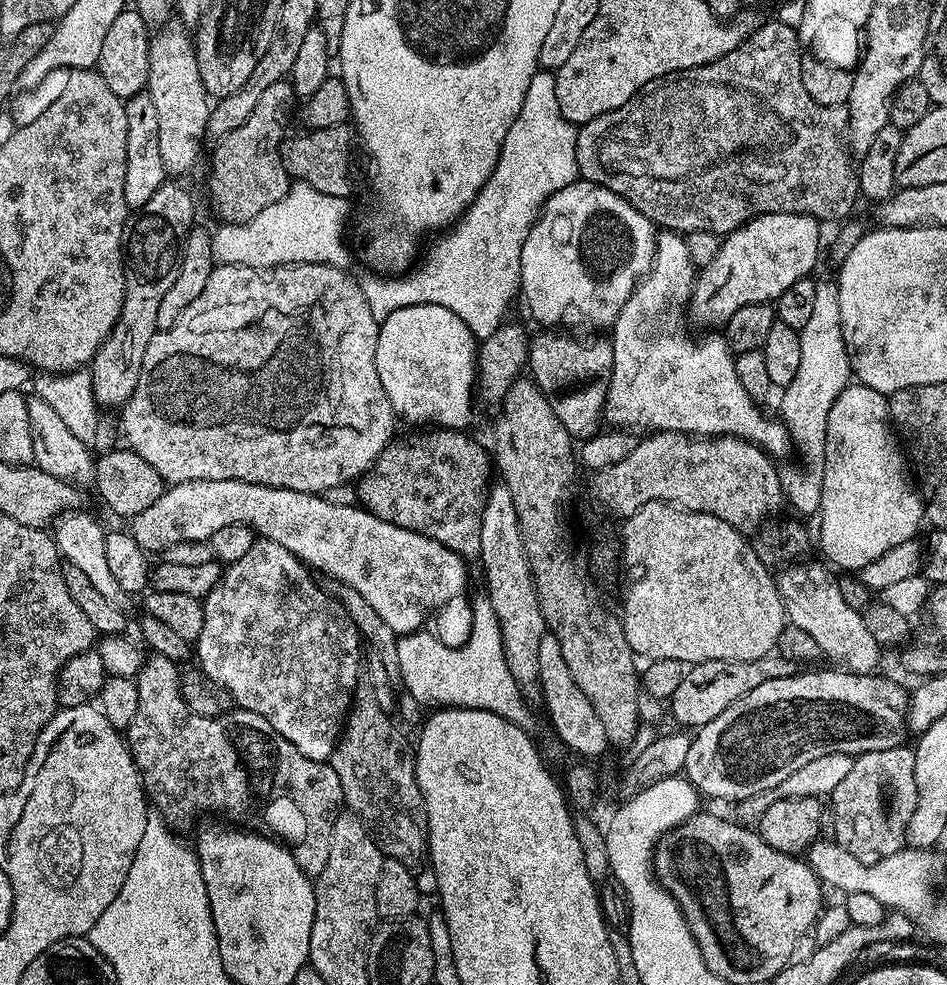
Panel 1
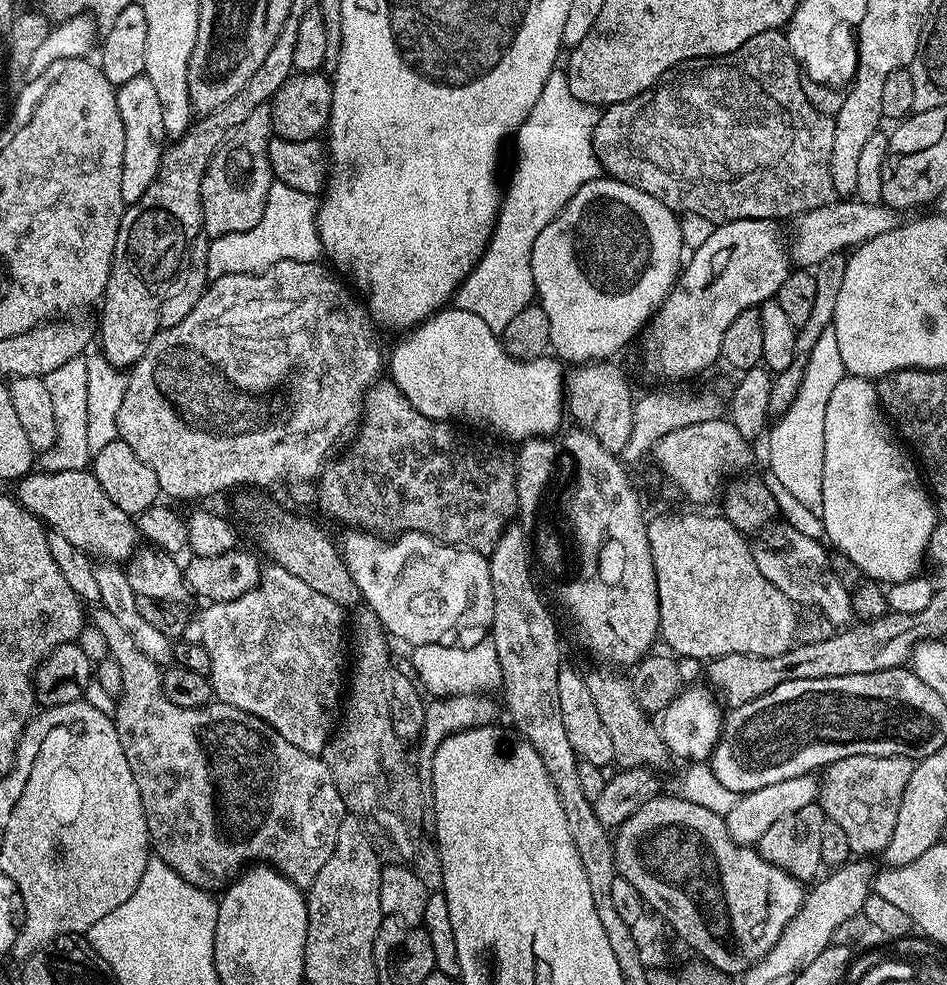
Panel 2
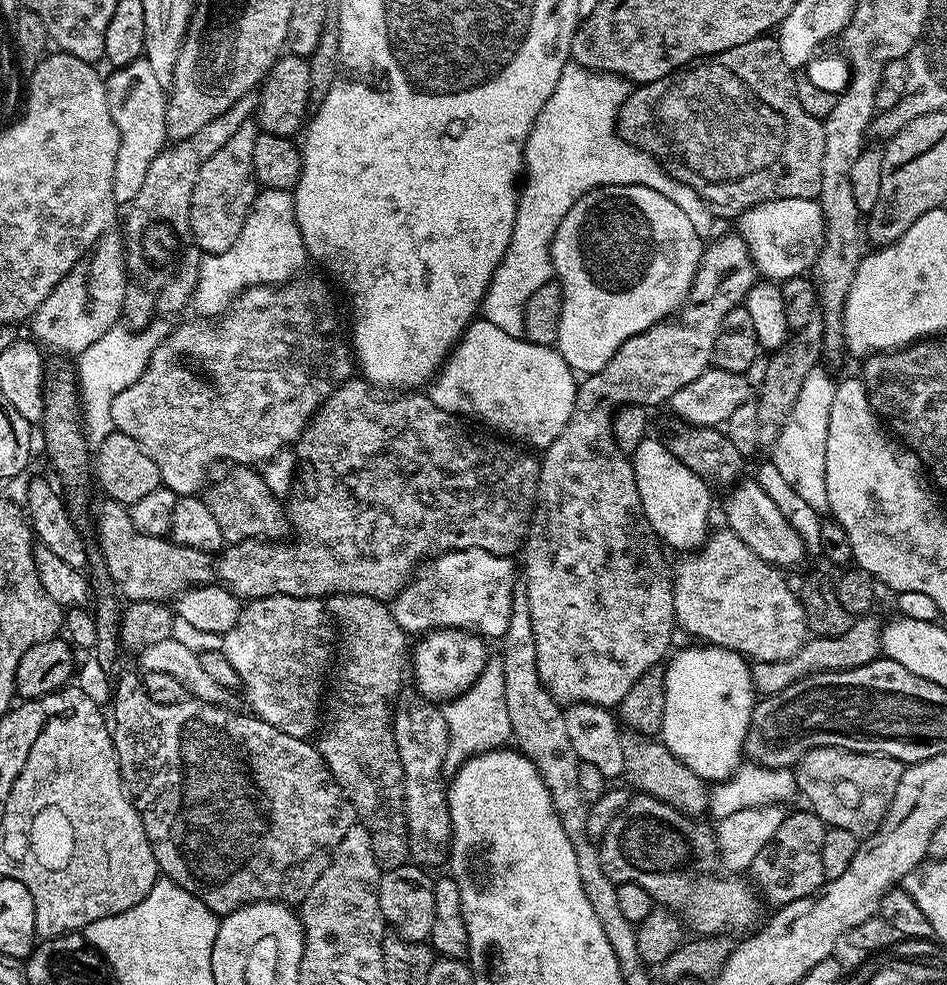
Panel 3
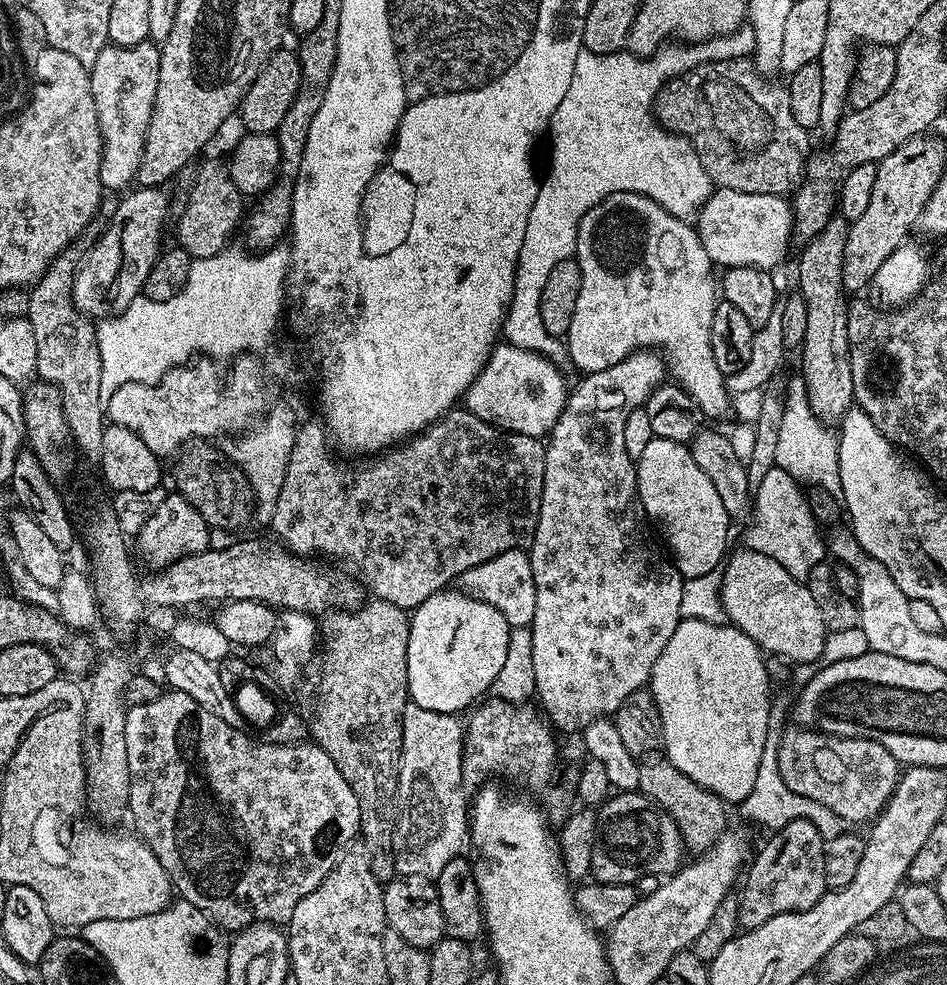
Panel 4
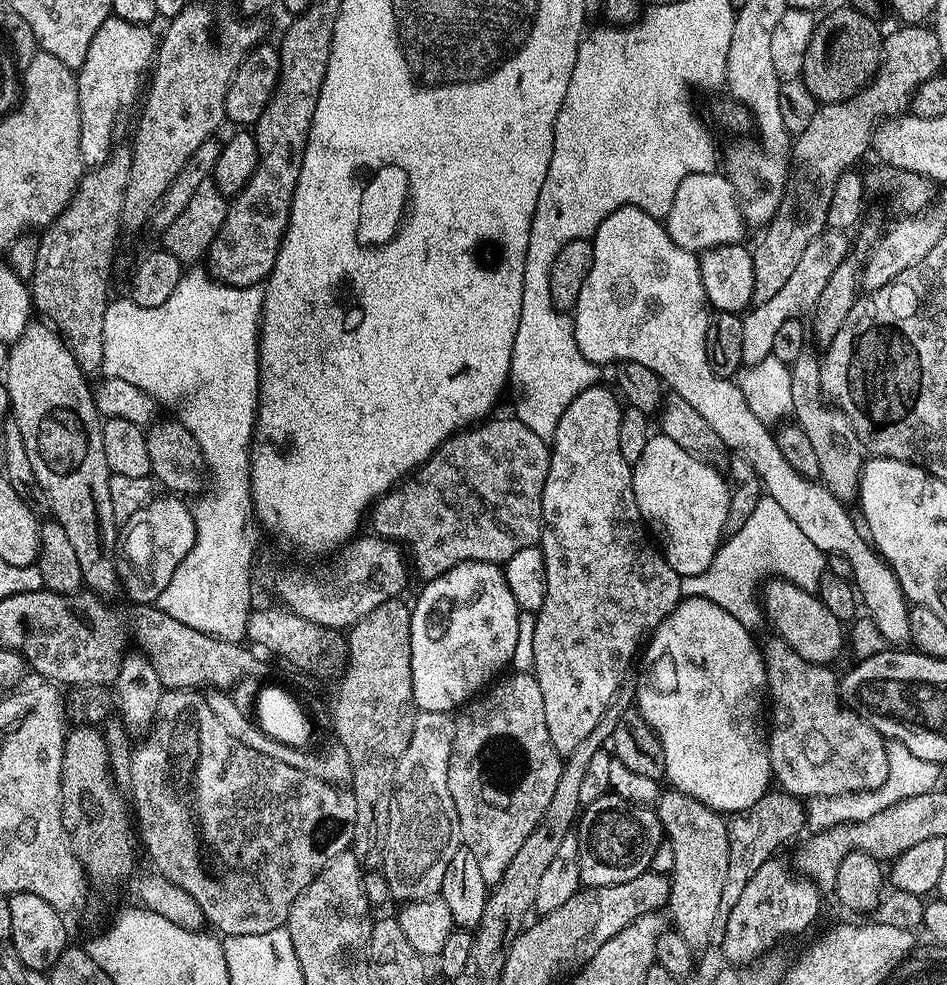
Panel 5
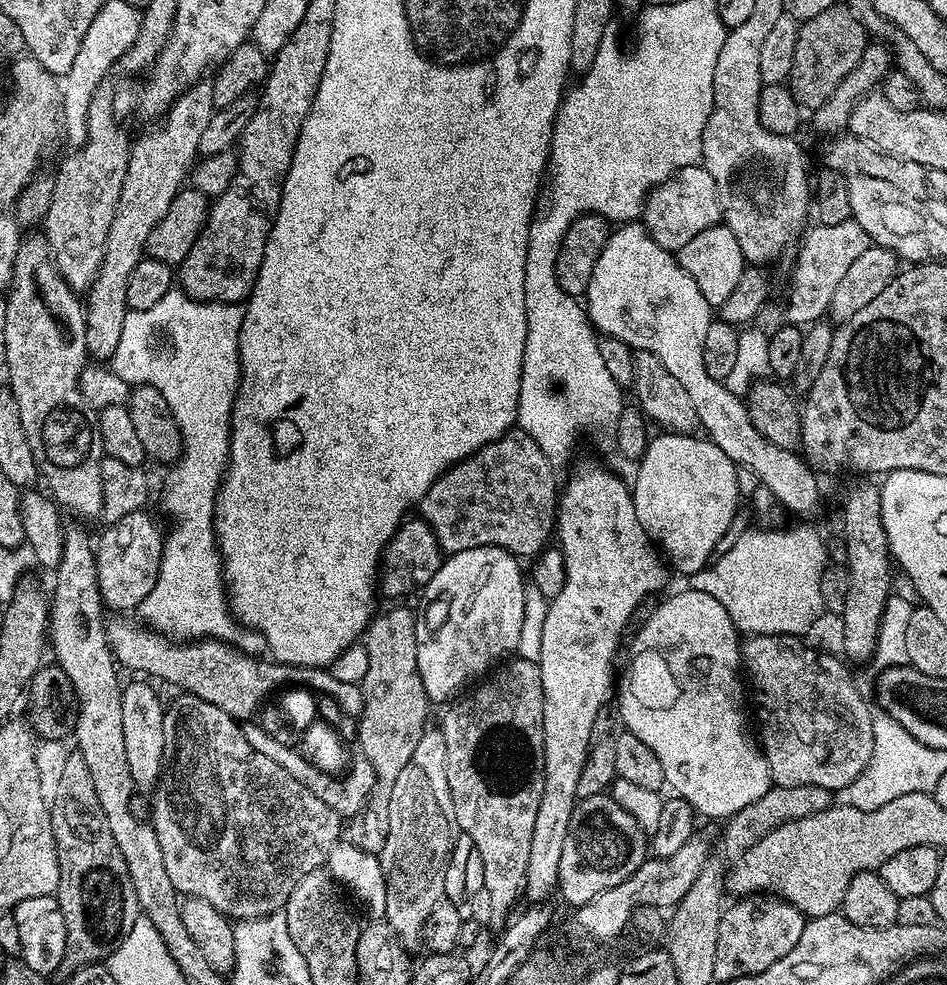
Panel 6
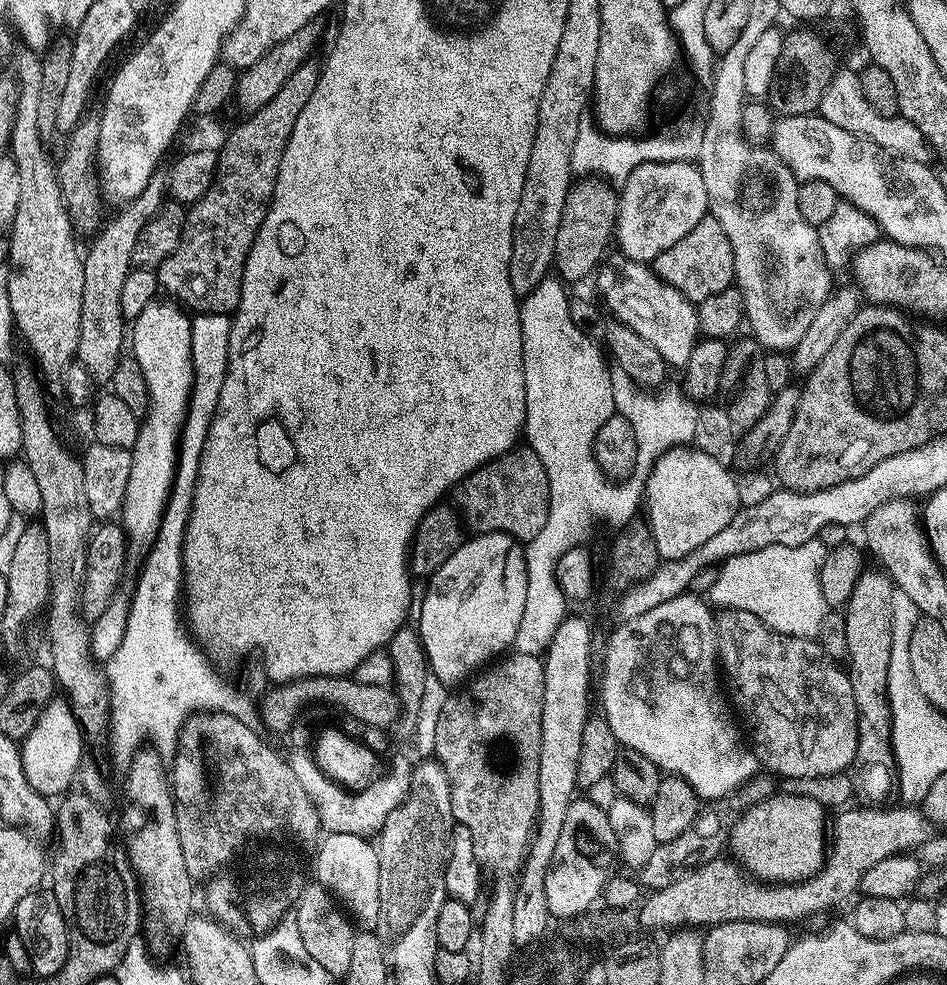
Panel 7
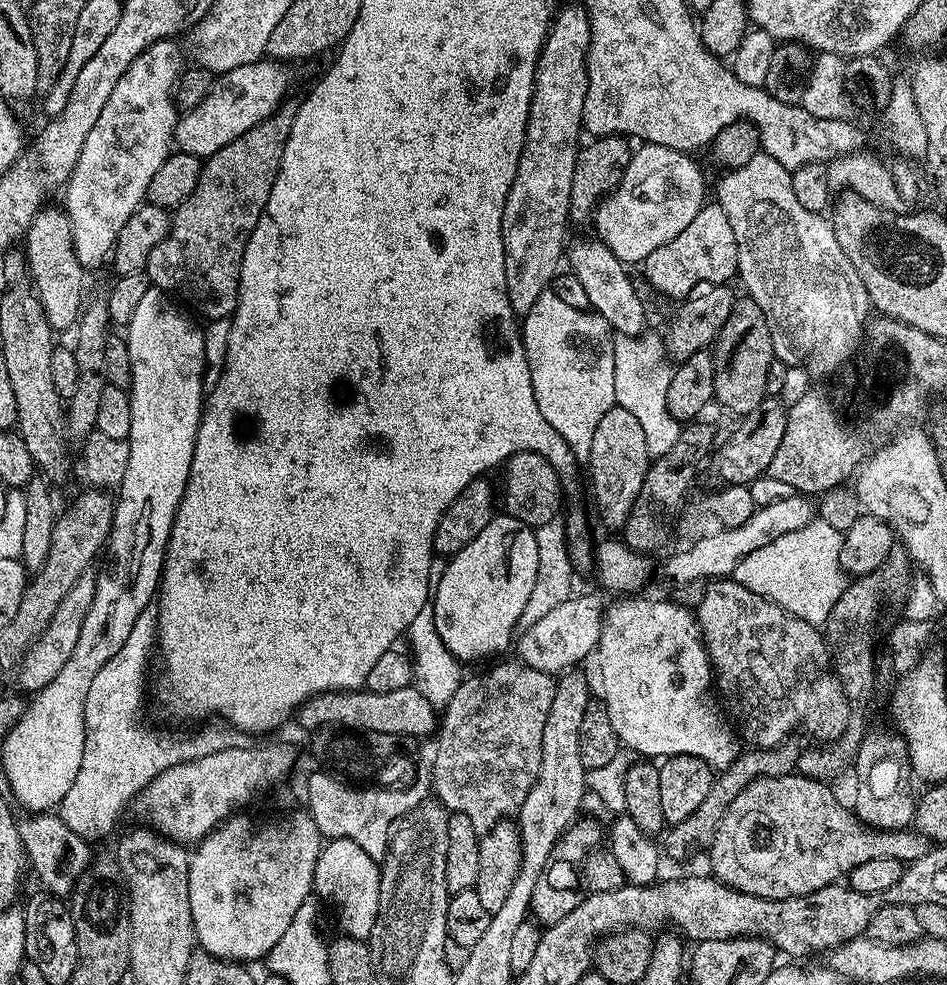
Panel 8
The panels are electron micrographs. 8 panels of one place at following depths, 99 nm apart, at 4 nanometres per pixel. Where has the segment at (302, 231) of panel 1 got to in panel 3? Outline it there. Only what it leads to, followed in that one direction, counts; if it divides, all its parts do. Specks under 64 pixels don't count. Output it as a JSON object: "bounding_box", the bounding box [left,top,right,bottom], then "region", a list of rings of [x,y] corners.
{"bounding_box":[191,188,309,318],"region":[[[273,188],[257,191],[246,226],[242,226],[242,234],[238,234],[238,242],[225,252],[201,255],[191,311],[196,311],[193,313],[200,318],[215,318],[228,311],[245,288],[256,288],[259,284],[287,284],[297,274],[303,273],[300,271],[309,260],[304,235],[302,230],[298,230],[293,193]]]}

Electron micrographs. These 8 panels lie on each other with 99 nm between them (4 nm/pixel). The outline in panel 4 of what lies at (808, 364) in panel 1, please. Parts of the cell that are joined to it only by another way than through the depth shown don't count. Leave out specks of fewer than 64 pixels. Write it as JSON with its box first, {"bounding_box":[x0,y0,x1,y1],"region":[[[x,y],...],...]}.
{"bounding_box":[776,397,840,497],"region":[[[787,397],[784,400],[784,413],[780,415],[778,426],[778,450],[776,467],[786,470],[804,486],[815,486],[826,490],[831,496],[839,497],[840,471],[838,470],[838,440],[825,421],[819,420],[808,405],[808,397]]]}

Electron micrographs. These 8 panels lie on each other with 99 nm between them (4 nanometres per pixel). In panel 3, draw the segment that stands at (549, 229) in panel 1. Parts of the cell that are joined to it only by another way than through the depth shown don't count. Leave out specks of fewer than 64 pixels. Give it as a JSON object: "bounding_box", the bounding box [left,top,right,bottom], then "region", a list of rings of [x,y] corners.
{"bounding_box":[552,184,705,374],"region":[[[605,184],[603,188],[595,188],[582,198],[578,198],[578,202],[574,202],[574,206],[570,206],[566,218],[562,218],[562,226],[558,226],[552,239],[552,271],[564,292],[562,322],[558,328],[558,338],[554,347],[562,354],[562,358],[566,358],[572,371],[577,374],[591,374],[602,370],[602,366],[606,366],[606,362],[610,362],[610,358],[614,358],[614,354],[618,350],[618,346],[622,346],[622,342],[626,342],[632,336],[642,334],[650,326],[659,324],[661,320],[669,319],[673,314],[679,313],[692,289],[694,274],[698,274],[698,266],[700,259],[704,256],[704,250],[705,245],[702,243],[702,238],[698,234],[698,230],[694,230],[694,222],[690,222],[690,218],[686,218],[686,210],[682,210],[682,206],[678,206],[673,200],[666,198],[666,194],[658,194],[658,190],[641,184],[631,184],[630,186]]]}

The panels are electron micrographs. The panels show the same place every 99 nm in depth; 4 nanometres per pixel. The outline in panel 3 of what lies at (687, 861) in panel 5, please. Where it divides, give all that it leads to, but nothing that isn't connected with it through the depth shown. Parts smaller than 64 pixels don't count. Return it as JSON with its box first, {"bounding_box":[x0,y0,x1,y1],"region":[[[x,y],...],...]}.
{"bounding_box":[622,730,709,818],"region":[[[635,730],[625,731],[622,735],[622,754],[624,776],[636,787],[637,793],[653,796],[658,802],[666,802],[683,816],[700,818],[709,811],[709,787],[706,781],[686,767],[659,739]]]}

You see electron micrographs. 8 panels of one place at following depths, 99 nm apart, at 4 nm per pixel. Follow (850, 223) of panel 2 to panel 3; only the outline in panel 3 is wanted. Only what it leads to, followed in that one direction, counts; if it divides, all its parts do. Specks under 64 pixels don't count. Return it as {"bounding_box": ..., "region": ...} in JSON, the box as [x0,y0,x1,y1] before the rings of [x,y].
{"bounding_box":[738,198,824,282],"region":[[[778,198],[739,213],[738,234],[746,242],[757,273],[773,282],[803,276],[815,264],[824,241],[824,215],[819,199]]]}

